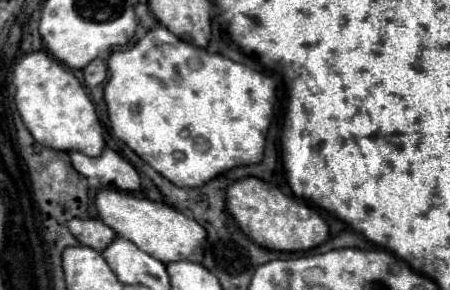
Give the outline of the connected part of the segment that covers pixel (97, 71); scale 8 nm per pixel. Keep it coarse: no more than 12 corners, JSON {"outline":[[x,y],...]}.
{"outline":[[94,59],[84,67],[84,81],[92,89],[106,79],[106,61]]}

